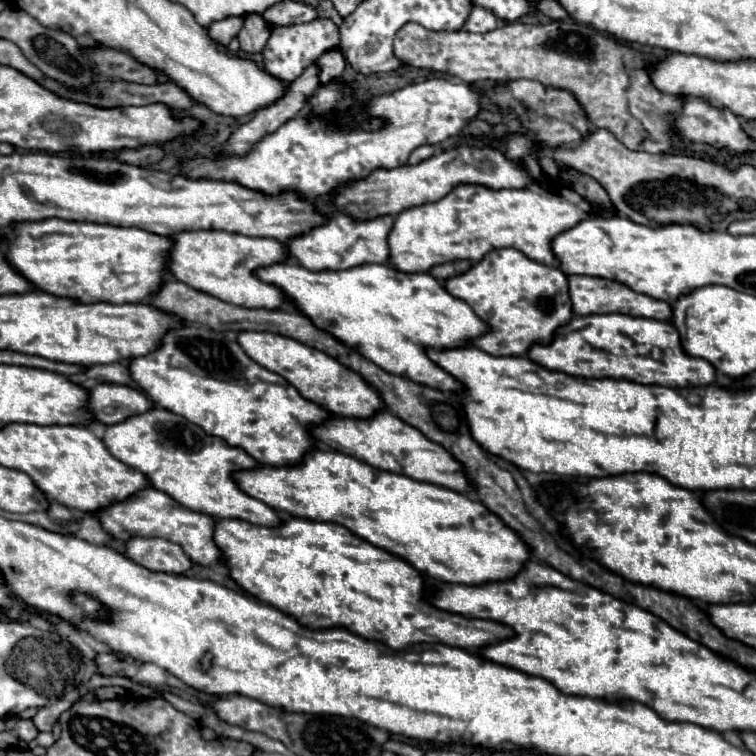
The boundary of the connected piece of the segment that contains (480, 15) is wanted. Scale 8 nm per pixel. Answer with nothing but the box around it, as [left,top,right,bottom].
[462,6,498,32]

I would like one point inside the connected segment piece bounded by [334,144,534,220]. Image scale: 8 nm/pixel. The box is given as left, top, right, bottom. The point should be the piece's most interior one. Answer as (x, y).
(386, 191)

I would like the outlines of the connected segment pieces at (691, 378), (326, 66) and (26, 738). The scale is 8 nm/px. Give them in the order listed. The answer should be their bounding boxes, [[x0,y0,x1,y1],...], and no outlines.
[[526,314,716,388],[314,50,346,84],[14,718,38,742]]

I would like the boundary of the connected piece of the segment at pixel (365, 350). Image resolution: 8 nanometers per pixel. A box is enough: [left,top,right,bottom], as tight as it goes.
[256,262,486,392]

